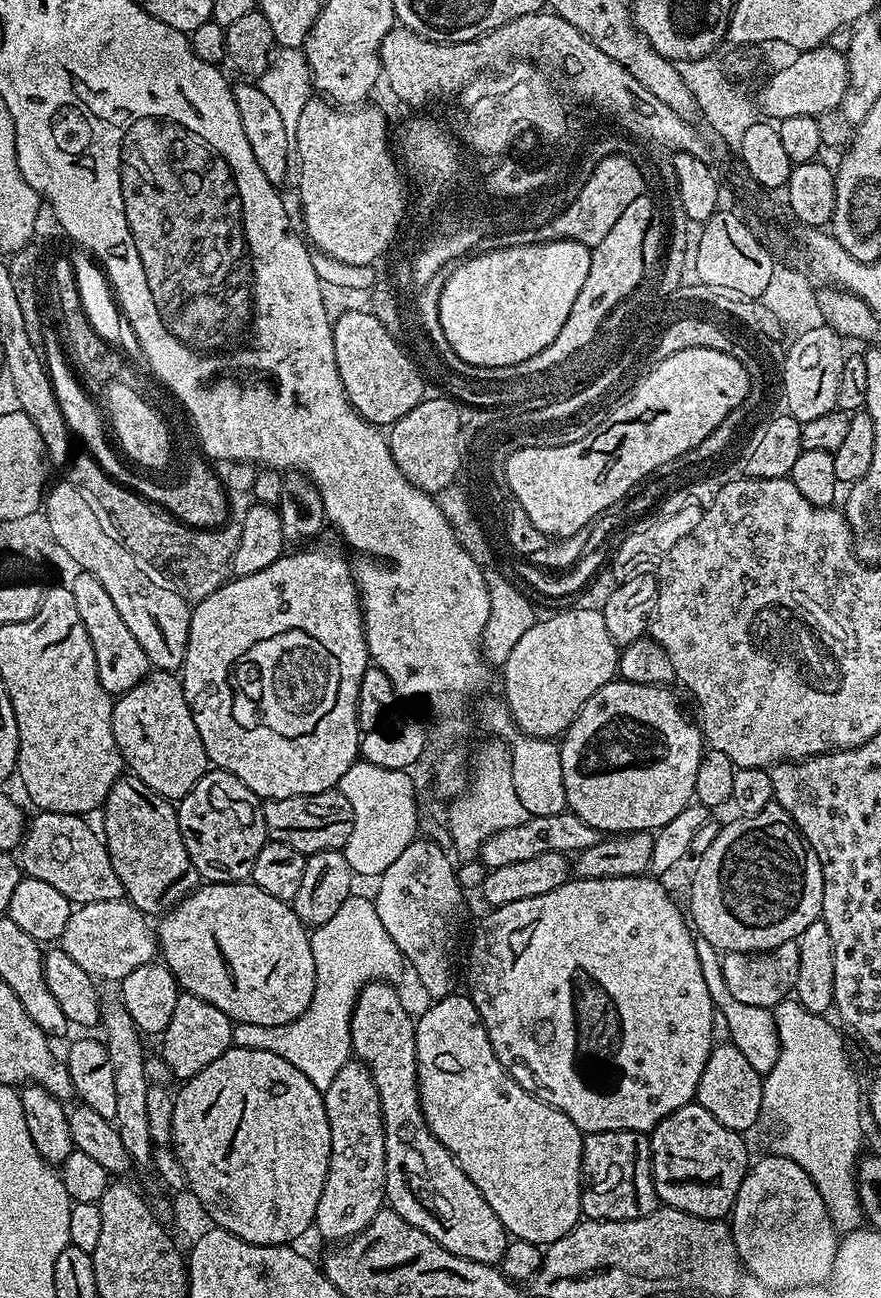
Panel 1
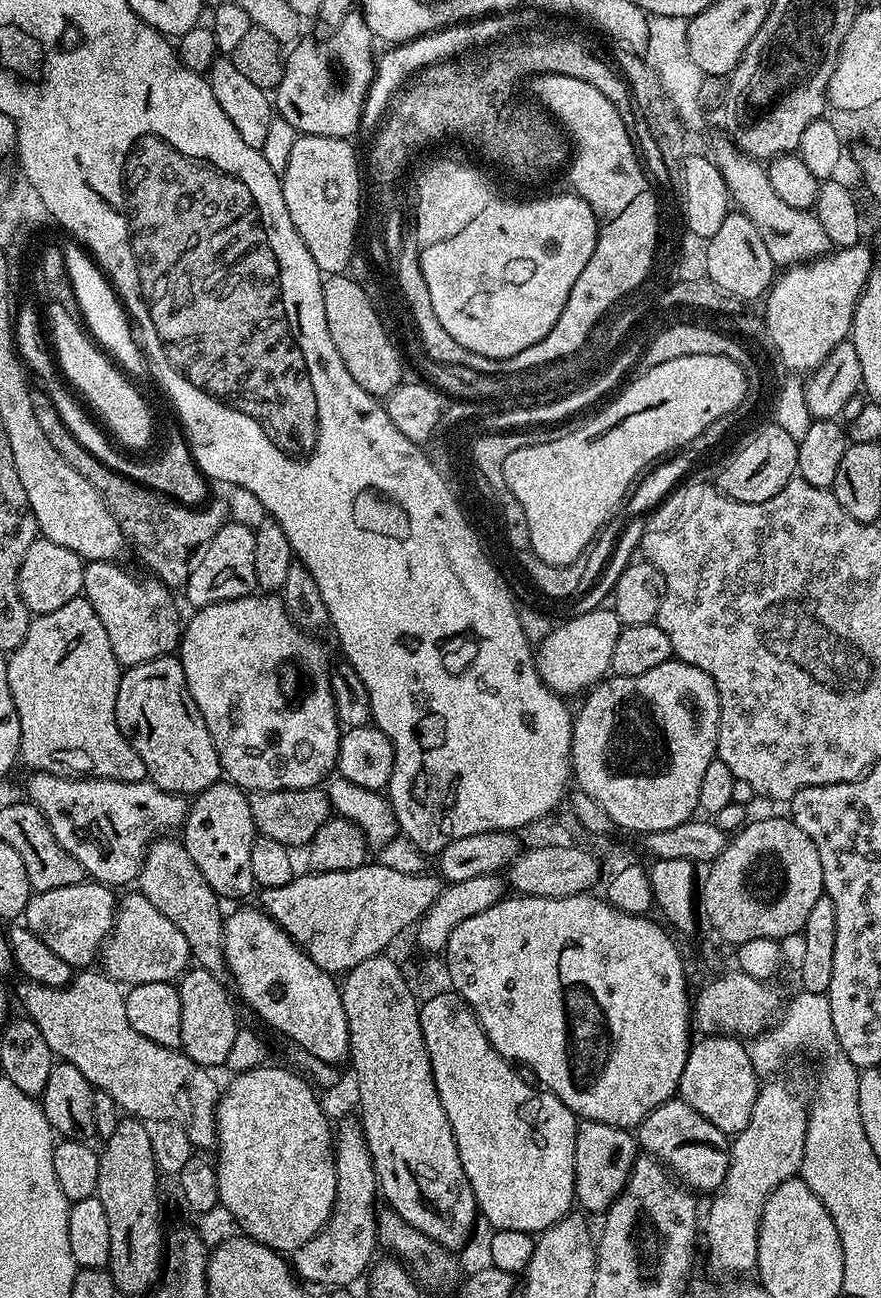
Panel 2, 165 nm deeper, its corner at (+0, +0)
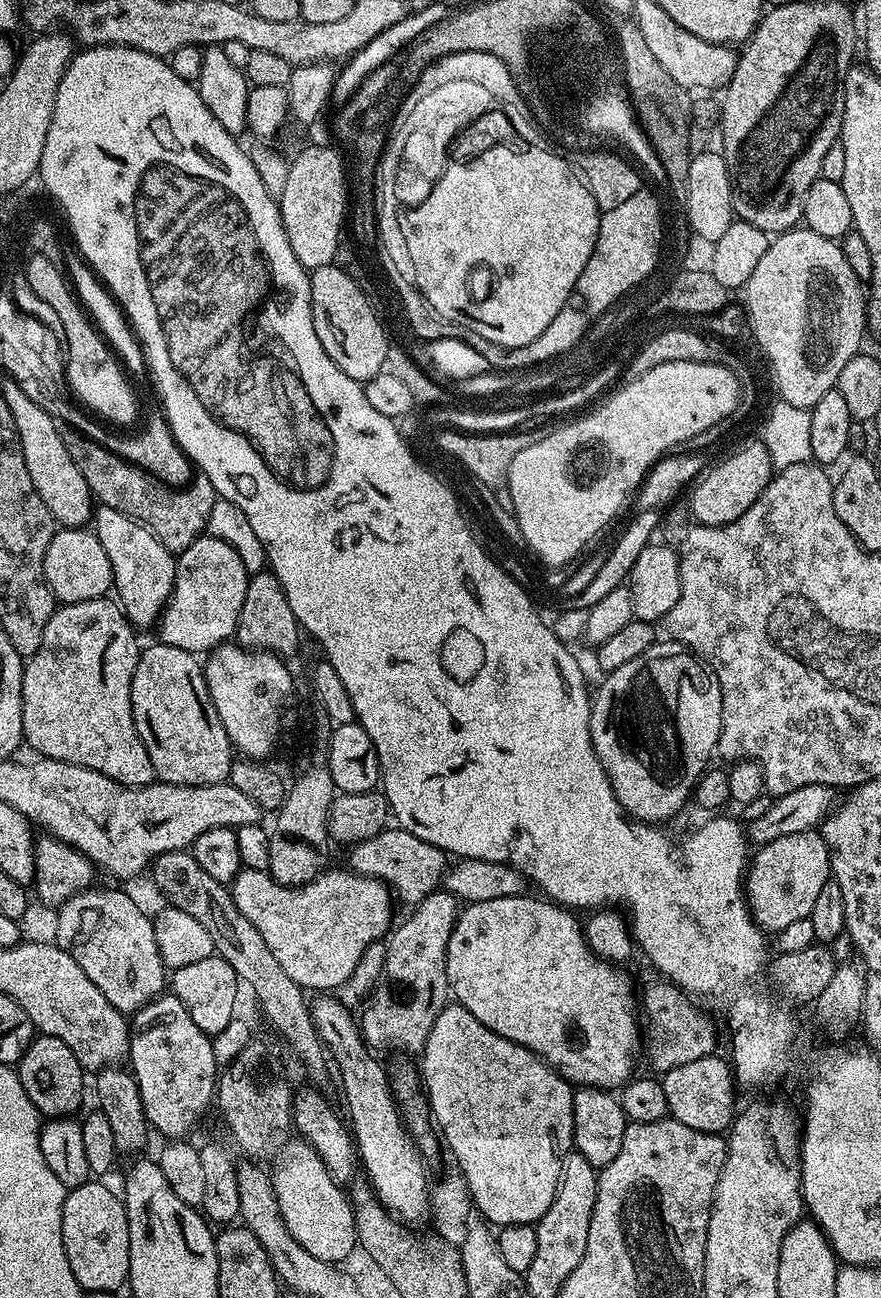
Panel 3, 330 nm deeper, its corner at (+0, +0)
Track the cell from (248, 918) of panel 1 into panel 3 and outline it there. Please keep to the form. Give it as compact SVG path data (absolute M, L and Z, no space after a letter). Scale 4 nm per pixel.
M328 994L321 995L317 999L320 1001L313 1003L310 1009L316 1033L330 1053L335 1071L336 1068L340 1071L340 1084L344 1087L344 1100L348 1103L346 1120L350 1125L359 1167L364 1167L363 1175L387 1212L391 1212L401 1222L420 1220L430 1212L430 1182L428 1184L428 1172L424 1169L425 1157L404 1126L396 1098L392 1094L389 1075L378 1061L372 1060L373 1053L360 1035L357 1017L351 1016L332 998Z

